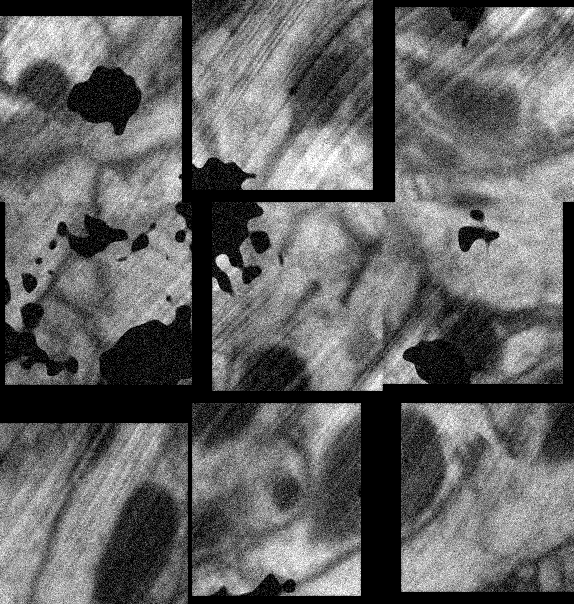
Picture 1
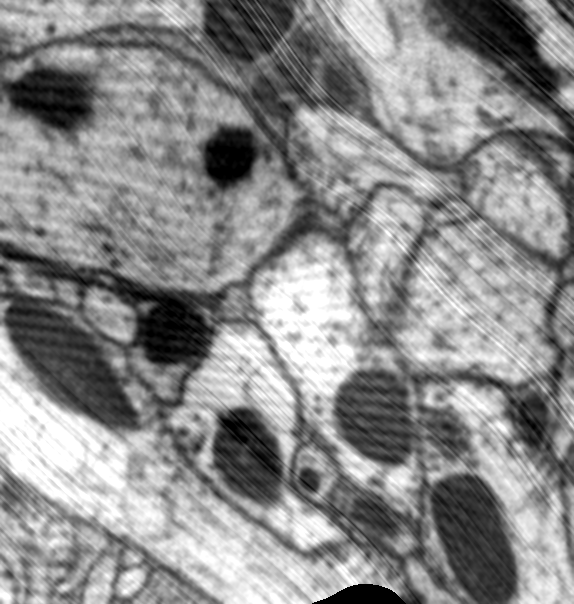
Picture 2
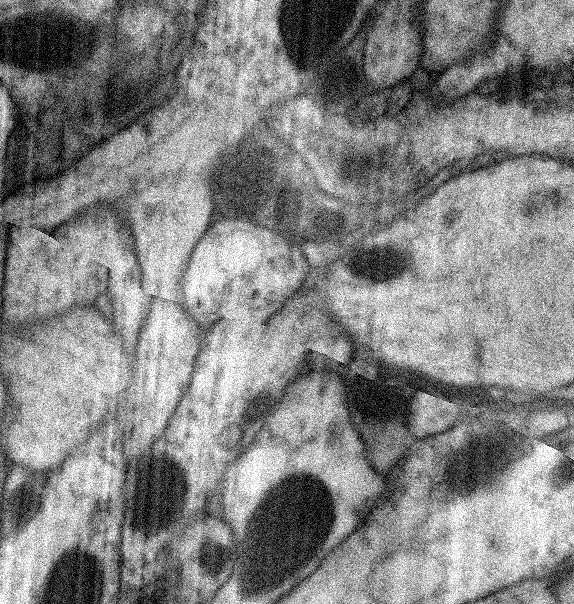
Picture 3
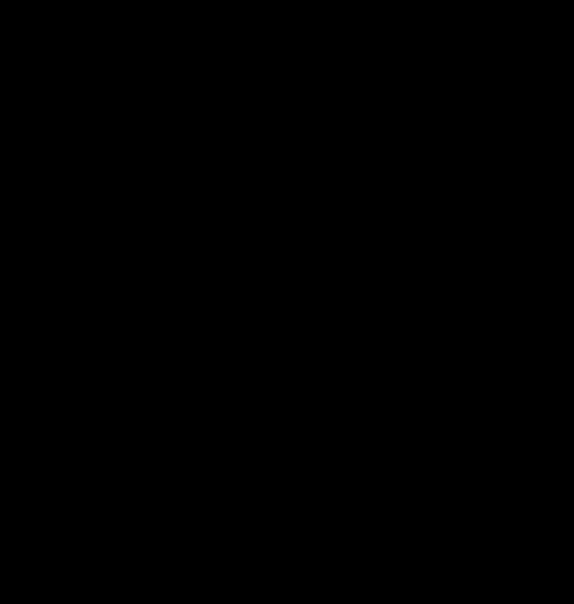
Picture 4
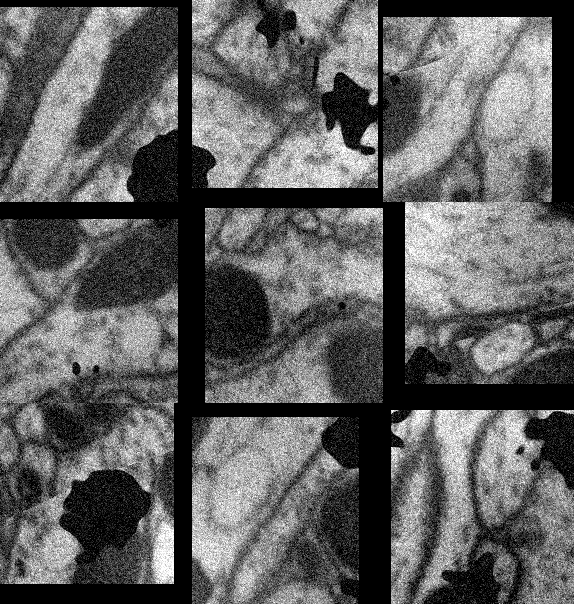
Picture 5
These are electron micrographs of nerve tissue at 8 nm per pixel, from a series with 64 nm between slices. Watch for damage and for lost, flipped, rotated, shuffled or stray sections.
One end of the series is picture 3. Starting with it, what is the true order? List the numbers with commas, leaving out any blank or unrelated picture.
3, 1, 2, 5

